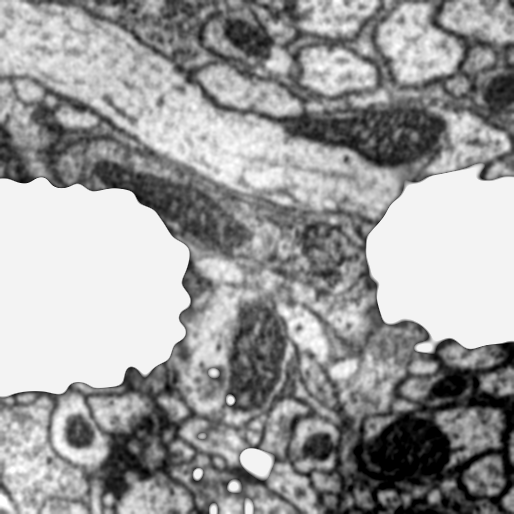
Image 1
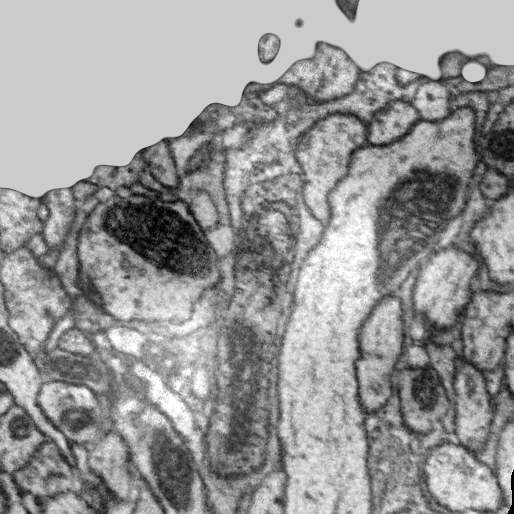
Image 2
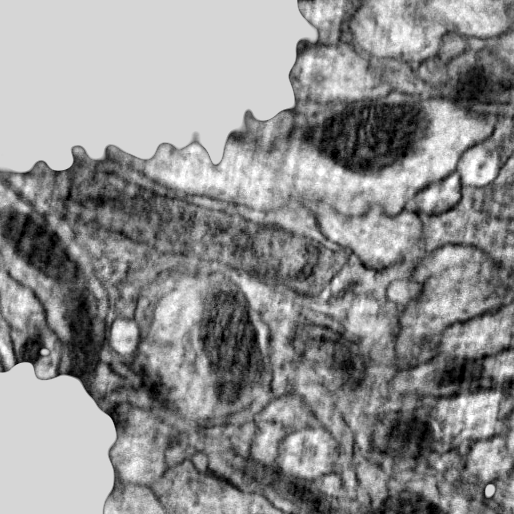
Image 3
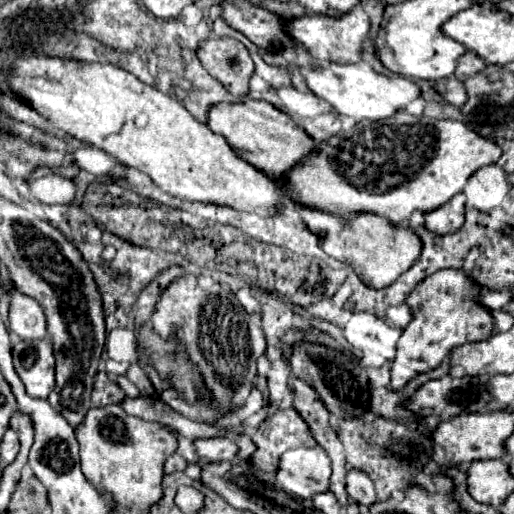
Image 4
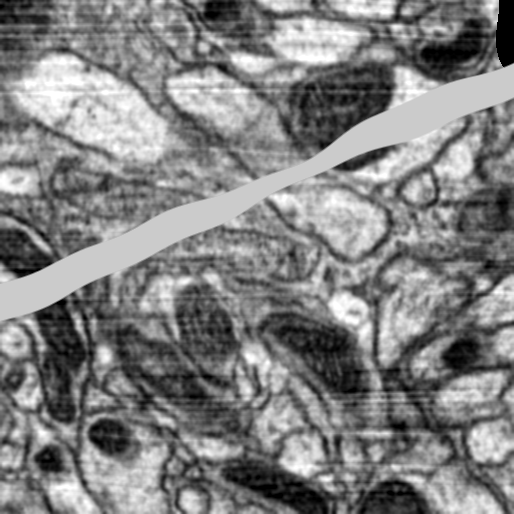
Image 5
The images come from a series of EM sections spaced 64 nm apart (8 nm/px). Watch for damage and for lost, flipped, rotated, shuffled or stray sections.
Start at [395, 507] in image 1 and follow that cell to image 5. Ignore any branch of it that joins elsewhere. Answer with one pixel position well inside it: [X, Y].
[350, 452]

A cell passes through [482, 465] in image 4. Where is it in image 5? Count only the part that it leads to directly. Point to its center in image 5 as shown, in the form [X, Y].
[493, 442]

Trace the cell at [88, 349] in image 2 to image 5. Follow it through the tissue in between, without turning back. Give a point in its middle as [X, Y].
[96, 398]

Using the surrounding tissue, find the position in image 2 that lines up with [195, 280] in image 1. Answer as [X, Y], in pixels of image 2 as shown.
[186, 321]

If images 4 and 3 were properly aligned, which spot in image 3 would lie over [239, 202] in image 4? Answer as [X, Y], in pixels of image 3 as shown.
[235, 188]

